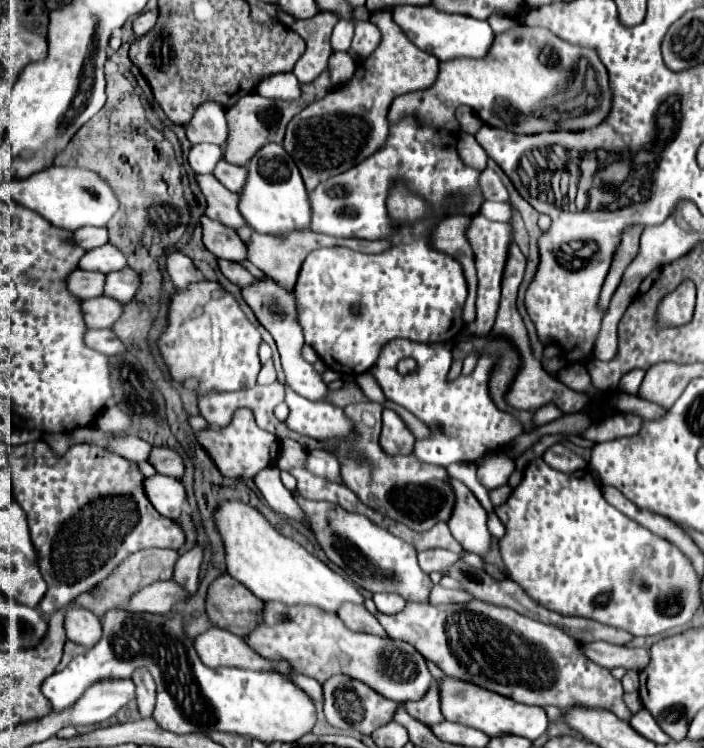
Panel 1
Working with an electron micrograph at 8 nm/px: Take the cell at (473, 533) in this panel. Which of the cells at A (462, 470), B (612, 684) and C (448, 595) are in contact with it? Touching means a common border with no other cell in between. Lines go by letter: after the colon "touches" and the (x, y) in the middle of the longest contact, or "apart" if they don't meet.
A: touches (470, 491)
B: apart
C: apart

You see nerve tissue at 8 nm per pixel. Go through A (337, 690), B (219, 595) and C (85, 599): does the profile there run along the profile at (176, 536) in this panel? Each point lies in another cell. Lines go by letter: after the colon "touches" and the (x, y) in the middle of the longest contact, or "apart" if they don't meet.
A: apart
B: apart
C: touches (119, 565)

